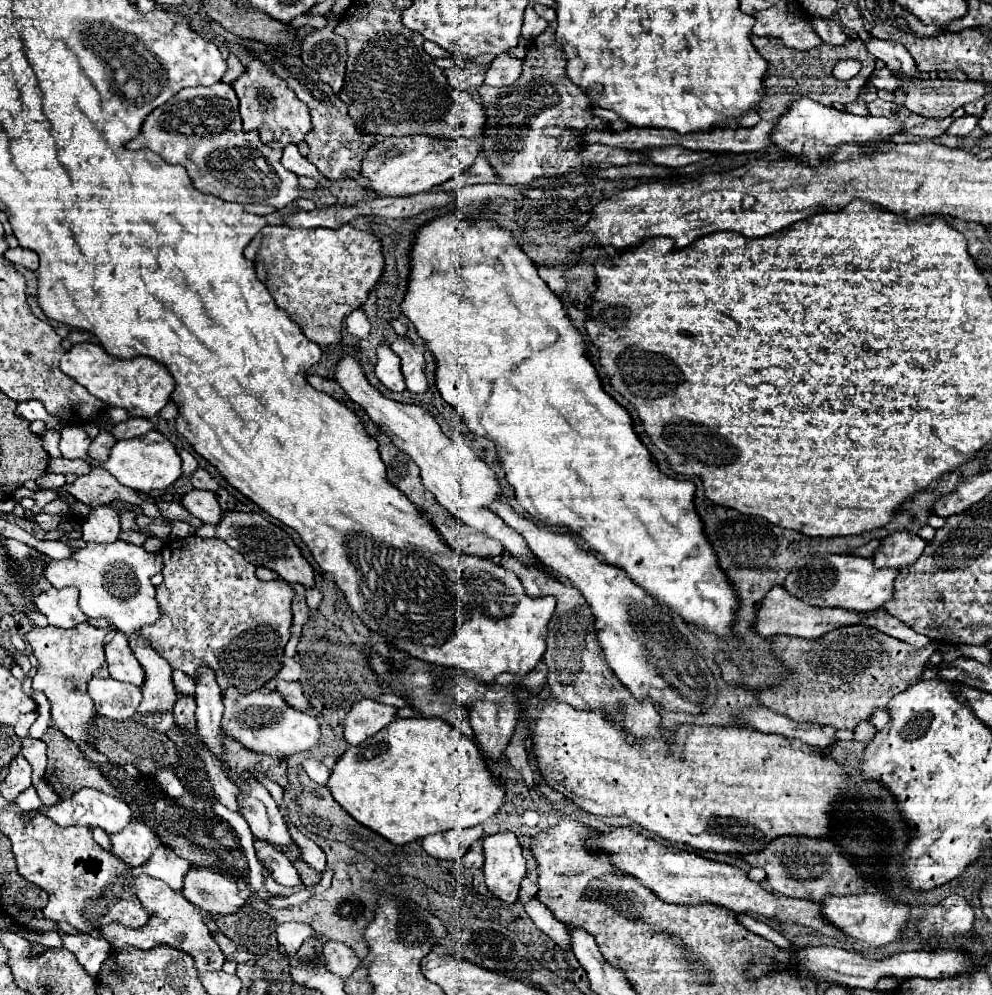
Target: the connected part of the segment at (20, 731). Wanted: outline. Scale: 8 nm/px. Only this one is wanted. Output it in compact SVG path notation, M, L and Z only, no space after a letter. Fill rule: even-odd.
M31 713L31 715L27 715L27 717L21 717L17 723L15 723L15 733L23 739L23 737L27 737L29 735L29 727L33 725L33 721L35 721L35 713Z

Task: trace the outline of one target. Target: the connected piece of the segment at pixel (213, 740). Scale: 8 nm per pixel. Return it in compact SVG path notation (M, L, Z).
M201 665L197 669L197 679L195 679L195 701L197 701L197 725L199 725L199 735L201 739L213 749L213 753L219 759L223 757L221 741L223 733L219 727L221 715L223 715L223 701L221 701L221 689L215 679L215 671L207 665Z

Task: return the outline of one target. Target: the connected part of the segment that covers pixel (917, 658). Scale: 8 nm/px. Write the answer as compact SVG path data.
M847 625L819 639L775 635L771 641L777 655L791 667L793 677L761 691L761 703L793 721L831 725L835 729L855 729L877 709L887 709L887 703L897 693L921 677L931 653L935 653L935 643L917 649L867 625Z

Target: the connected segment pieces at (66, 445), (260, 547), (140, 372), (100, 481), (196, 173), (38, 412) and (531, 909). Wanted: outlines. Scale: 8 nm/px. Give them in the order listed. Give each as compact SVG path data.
M81 425L63 427L59 449L65 459L91 459L89 445L91 445L91 437L85 433Z
M225 511L221 515L221 521L215 527L215 533L217 533L217 539L221 539L229 547L237 549L249 563L253 563L257 567L261 565L261 567L267 567L267 569L279 573L279 577L287 583L301 583L303 587L315 587L313 567L303 557L301 549L295 545L291 535L287 535L287 531L283 531L279 525L265 519L261 513Z
M97 343L73 345L61 357L59 369L81 383L91 395L109 403L111 407L123 407L131 417L155 417L169 403L175 387L175 379L163 363L143 355L133 359L119 359L109 355Z
M91 465L89 474L79 476L74 483L65 484L61 489L71 493L77 501L83 501L91 509L107 505L111 501L123 501L131 505L143 503L143 499L133 489L119 485L119 481L115 481L115 477L107 473L107 469L95 465Z
M215 83L211 87L191 87L179 91L171 97L165 105L157 107L143 123L139 137L127 143L127 149L151 149L153 153L161 155L167 163L179 163L187 169L193 185L203 191L211 193L223 201L237 201L237 203L267 203L277 209L301 199L303 191L299 189L299 179L295 173L287 171L281 165L281 151L271 149L269 145L261 143L259 133L243 131L241 117L239 117L239 99L229 83Z
M23 401L17 405L15 409L15 415L21 417L21 419L27 419L27 421L35 421L35 419L41 419L41 421L51 421L51 415L43 409L43 403L39 401Z
M529 897L529 901L525 903L525 911L543 933L547 933L551 939L555 939L555 943L559 943L561 949L571 949L571 945L567 941L565 925L559 923L555 919L555 915L543 903L539 903L537 897Z

